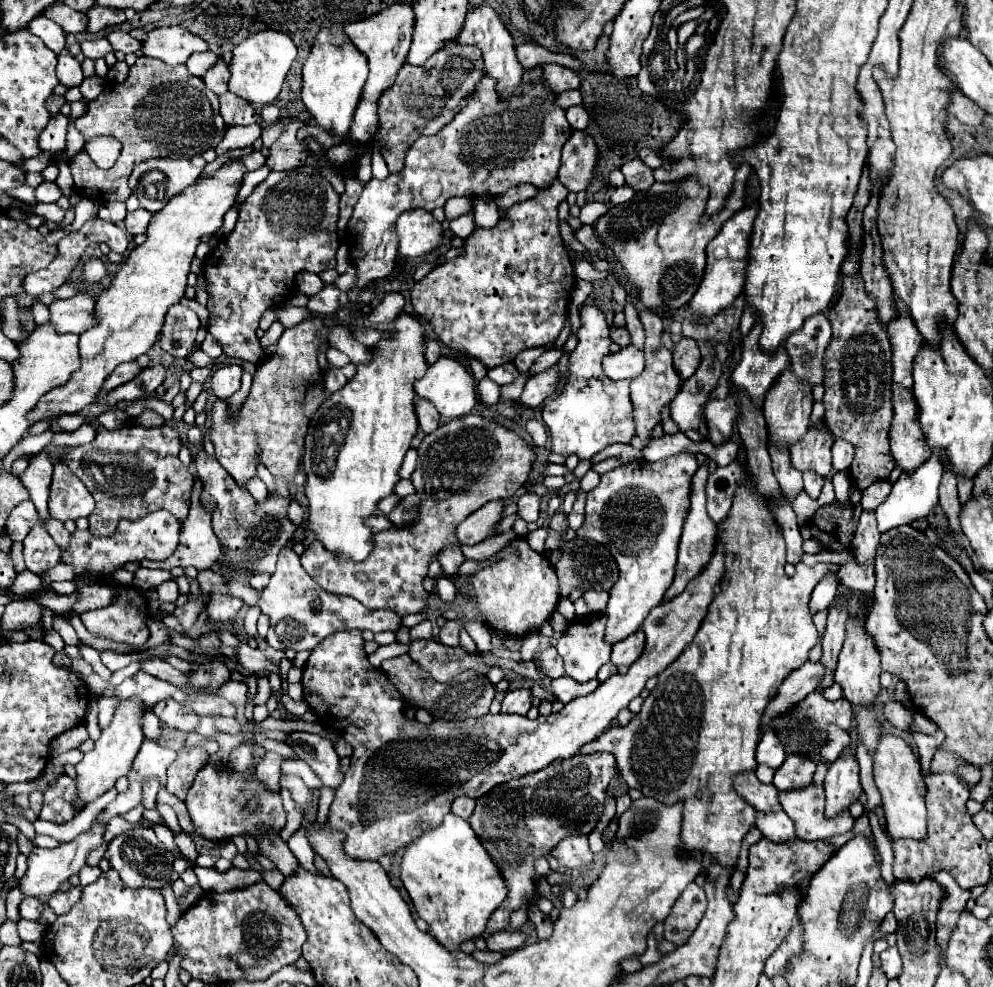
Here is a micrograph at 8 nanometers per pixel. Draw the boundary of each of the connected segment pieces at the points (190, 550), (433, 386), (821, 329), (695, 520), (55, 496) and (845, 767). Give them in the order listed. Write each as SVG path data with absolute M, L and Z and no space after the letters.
M200 478L194 480L194 490L192 490L192 502L190 502L190 512L188 518L182 524L180 532L180 546L176 552L162 560L142 560L142 568L162 568L170 570L174 566L194 566L196 570L206 570L210 568L222 554L222 546L218 544L218 538L212 532L212 522L210 522L210 512L206 512L200 504L200 492L202 492L202 482Z
M440 356L432 366L428 366L426 374L414 382L414 390L416 390L416 394L420 398L430 400L436 406L436 410L440 412L442 418L466 416L476 404L474 378L468 372L468 368L460 360L456 360L452 356Z
M814 314L806 318L802 328L796 330L786 342L786 350L790 354L794 374L810 382L812 386L820 384L824 378L822 358L830 336L832 332L826 316Z
M706 464L700 466L700 470L696 472L694 480L692 480L692 504L690 504L690 512L686 516L686 522L684 522L684 532L682 532L682 538L680 538L680 550L678 550L678 564L676 564L676 576L674 576L674 582L672 586L668 588L668 592L664 594L664 602L672 600L674 596L682 594L686 584L690 580L694 580L702 570L704 566L708 564L708 560L712 558L714 554L714 548L716 548L716 536L718 536L718 528L716 528L716 522L710 520L710 516L706 514L706 492L704 492L704 484L708 480L708 468Z
M62 462L54 464L48 510L50 516L60 522L88 518L94 510L92 494L86 490L80 478Z
M852 746L844 748L844 752L830 764L824 790L826 790L826 816L834 818L840 812L848 810L848 806L858 800L862 794L860 786L860 766L852 752Z

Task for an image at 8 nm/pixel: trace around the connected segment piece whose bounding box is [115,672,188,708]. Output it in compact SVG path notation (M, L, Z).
M138 672L136 676L124 680L115 688L115 695L120 700L138 696L138 698L142 698L144 704L148 704L148 708L152 708L156 702L160 702L164 698L172 698L172 700L188 706L188 698L184 692L180 692L180 688L176 688L168 682L156 680L156 676L148 676L146 672Z

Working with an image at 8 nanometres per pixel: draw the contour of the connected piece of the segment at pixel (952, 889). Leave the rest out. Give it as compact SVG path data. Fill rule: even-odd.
M938 872L934 878L940 886L946 888L948 896L942 900L940 912L938 912L938 944L940 950L946 952L948 946L948 936L952 934L952 928L956 926L956 918L960 916L960 910L964 910L966 902L972 898L968 890L962 890L948 872Z

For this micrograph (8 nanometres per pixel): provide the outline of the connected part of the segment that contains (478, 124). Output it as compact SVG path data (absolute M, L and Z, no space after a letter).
M542 66L526 70L516 96L502 100L496 90L496 80L484 76L470 102L444 126L436 136L422 136L406 156L402 172L390 174L386 180L370 180L348 220L350 262L356 266L356 282L348 292L350 308L364 308L374 298L374 284L386 278L396 262L398 234L396 220L402 212L424 208L434 210L444 206L452 196L494 198L508 188L528 182L538 190L546 188L556 178L560 168L560 152L572 134L564 110L556 104L552 92L542 80Z

